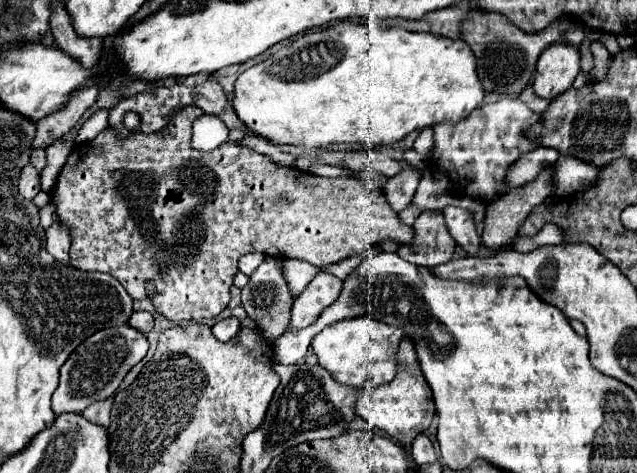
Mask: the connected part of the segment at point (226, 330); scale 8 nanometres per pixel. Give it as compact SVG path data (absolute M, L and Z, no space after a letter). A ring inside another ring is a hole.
M224 318L224 320L220 320L220 322L216 322L214 326L212 326L212 334L214 334L214 338L218 340L218 342L228 342L228 340L232 340L236 334L238 334L238 330L240 330L240 320L238 318Z

